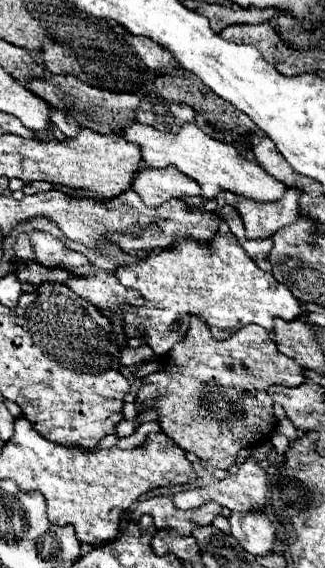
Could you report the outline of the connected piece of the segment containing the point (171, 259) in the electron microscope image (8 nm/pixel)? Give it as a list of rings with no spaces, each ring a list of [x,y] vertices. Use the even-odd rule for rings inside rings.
[[[225,225],[219,227],[219,231],[211,239],[211,243],[201,245],[189,237],[179,237],[179,241],[173,245],[173,249],[163,249],[159,255],[141,259],[139,263],[129,265],[129,267],[119,267],[113,273],[125,287],[137,289],[145,299],[145,307],[139,307],[139,309],[125,307],[127,337],[143,337],[145,343],[149,347],[153,347],[153,351],[159,357],[165,357],[173,349],[173,345],[177,341],[181,341],[179,333],[171,333],[171,329],[169,329],[171,323],[179,321],[181,323],[179,327],[187,333],[187,317],[191,317],[191,315],[205,321],[215,339],[229,339],[233,333],[237,333],[241,327],[245,327],[249,323],[261,325],[263,329],[273,331],[275,317],[279,317],[283,321],[295,321],[301,315],[305,315],[301,301],[295,299],[293,293],[285,285],[277,283],[271,277],[271,273],[267,275],[267,271],[259,269],[255,265],[255,261],[243,251],[243,247],[235,239],[235,235]]]

